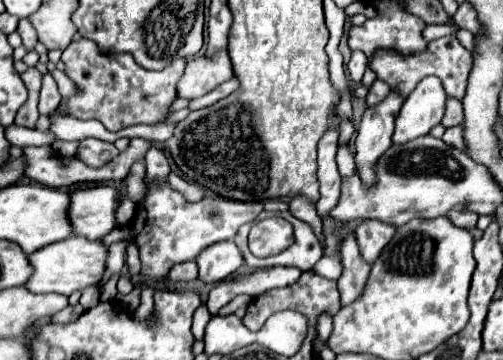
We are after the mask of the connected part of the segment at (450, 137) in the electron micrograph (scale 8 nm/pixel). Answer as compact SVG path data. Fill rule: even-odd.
M452 126L444 132L442 140L448 144L448 146L454 146L458 150L466 150L466 142L464 142L464 134L462 134L462 126Z

